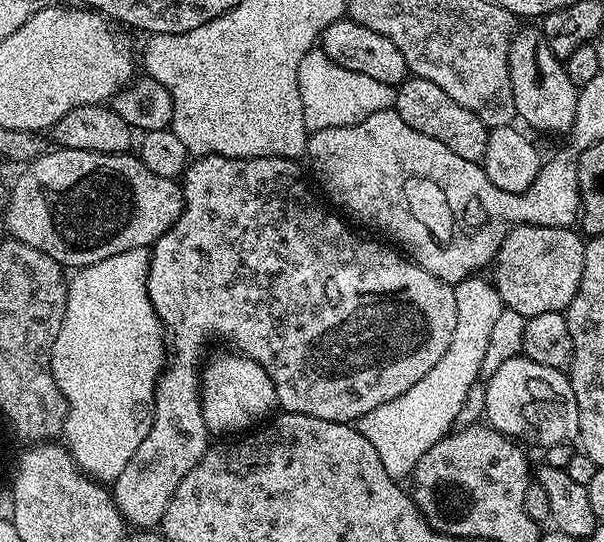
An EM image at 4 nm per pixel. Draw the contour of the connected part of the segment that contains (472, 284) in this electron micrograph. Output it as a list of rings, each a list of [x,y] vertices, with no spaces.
[[[472,276],[456,283],[453,292],[457,326],[445,355],[408,392],[373,408],[355,424],[356,429],[376,449],[385,472],[398,482],[410,477],[421,456],[456,425],[455,420],[462,412],[477,378],[481,376],[494,322],[505,309],[494,283],[488,279],[486,281],[483,276]]]

